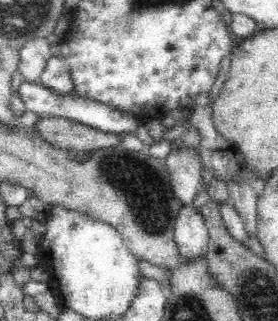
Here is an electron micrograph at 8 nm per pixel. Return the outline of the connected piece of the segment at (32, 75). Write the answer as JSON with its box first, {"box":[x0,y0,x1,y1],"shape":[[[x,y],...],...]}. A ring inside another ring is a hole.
{"box":[17,37,53,84],"shape":[[[46,37],[28,40],[20,50],[17,70],[22,74],[23,81],[35,84],[40,81],[48,59],[53,55],[51,45]]]}

